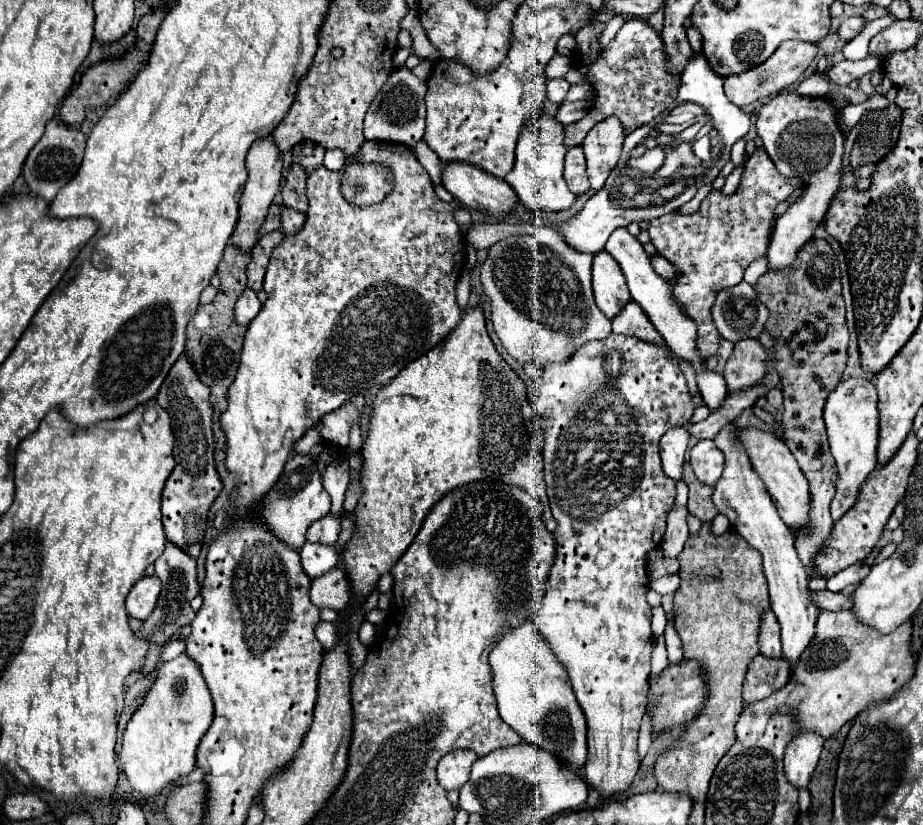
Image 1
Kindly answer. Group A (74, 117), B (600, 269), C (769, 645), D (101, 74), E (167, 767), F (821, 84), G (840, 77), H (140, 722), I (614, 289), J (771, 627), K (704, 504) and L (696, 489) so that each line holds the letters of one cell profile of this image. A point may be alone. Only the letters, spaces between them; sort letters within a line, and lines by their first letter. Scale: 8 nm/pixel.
A D
B I
C J
E H
F
G
K L

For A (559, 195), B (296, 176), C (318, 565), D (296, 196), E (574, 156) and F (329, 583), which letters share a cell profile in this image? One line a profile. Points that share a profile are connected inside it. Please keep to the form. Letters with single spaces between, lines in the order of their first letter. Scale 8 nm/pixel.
A
B D
C
E
F

